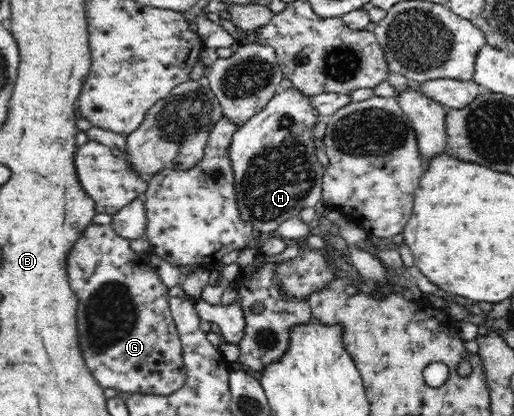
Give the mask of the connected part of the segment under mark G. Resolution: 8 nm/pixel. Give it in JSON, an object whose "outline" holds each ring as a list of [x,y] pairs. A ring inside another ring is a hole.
{"outline":[[[90,223],[66,254],[70,286],[78,299],[78,347],[84,363],[98,384],[122,392],[169,395],[186,382],[181,340],[170,307],[168,288],[130,247],[130,239],[120,236],[111,224]]]}

